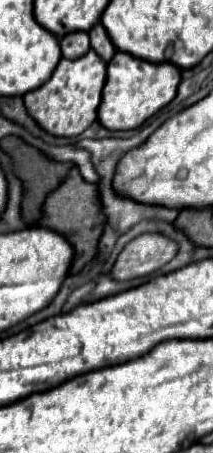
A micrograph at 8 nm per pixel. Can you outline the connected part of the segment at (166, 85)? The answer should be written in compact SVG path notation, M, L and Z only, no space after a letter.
M118 51L116 57L112 57L108 63L108 77L102 91L102 103L98 107L98 121L110 131L140 127L146 119L150 119L176 97L180 79L180 67L172 63L152 63Z

